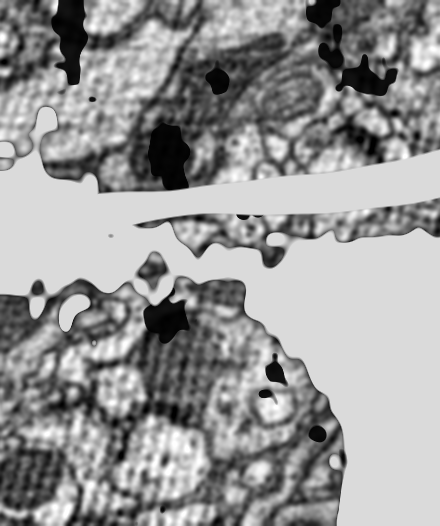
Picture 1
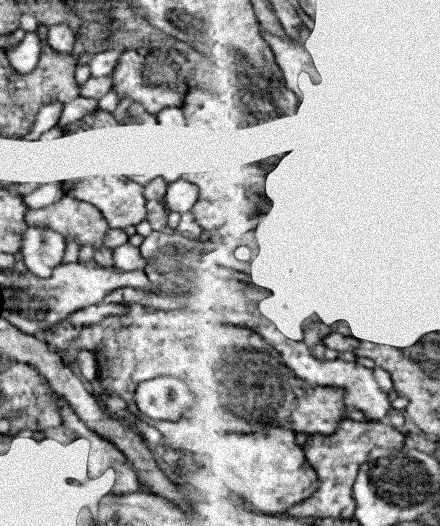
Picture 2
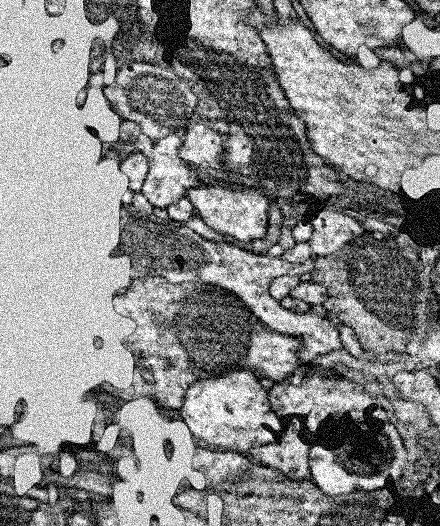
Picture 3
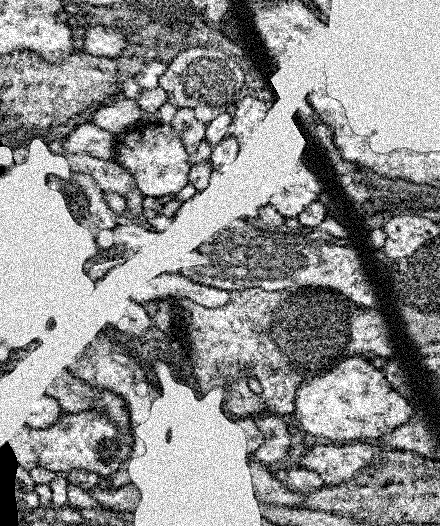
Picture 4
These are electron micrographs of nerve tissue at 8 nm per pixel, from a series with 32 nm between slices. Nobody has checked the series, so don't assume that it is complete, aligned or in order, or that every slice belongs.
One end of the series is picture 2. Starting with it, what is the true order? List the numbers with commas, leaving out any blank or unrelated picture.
2, 1, 3, 4

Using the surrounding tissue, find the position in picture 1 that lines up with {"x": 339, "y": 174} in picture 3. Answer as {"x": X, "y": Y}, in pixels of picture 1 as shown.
{"x": 103, "y": 156}

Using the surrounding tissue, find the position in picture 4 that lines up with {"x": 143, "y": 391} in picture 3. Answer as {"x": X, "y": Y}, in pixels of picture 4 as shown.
{"x": 252, "y": 402}

